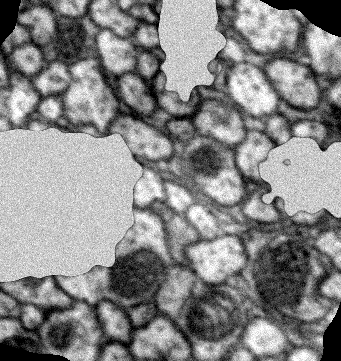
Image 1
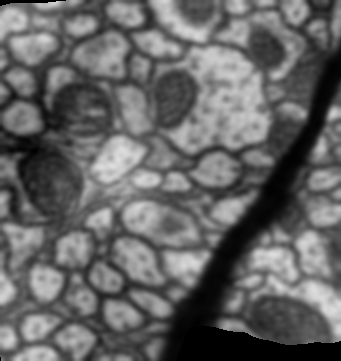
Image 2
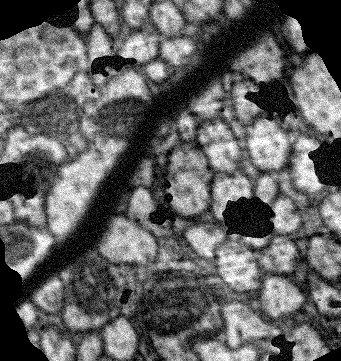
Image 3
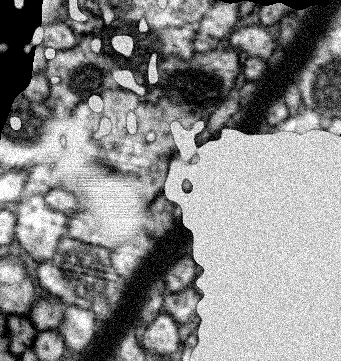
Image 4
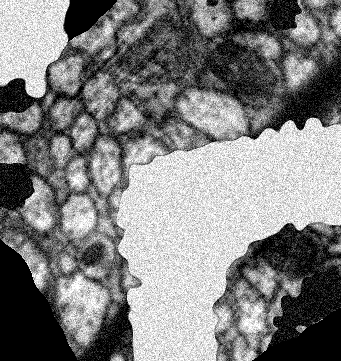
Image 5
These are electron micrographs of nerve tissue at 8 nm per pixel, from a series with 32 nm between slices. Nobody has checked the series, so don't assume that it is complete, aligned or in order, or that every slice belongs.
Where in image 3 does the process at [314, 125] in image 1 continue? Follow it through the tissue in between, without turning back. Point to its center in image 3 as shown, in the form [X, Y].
[284, 218]

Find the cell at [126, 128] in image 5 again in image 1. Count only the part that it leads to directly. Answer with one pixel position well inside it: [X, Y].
[259, 208]

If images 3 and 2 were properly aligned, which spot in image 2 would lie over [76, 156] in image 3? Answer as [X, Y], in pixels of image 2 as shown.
[265, 90]

